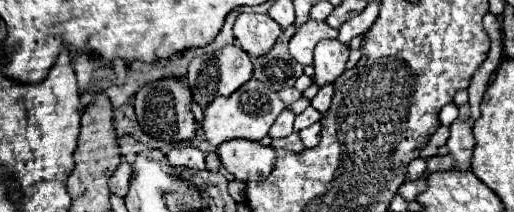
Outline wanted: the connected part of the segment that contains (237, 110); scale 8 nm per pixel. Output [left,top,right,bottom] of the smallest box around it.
[202,78,310,146]

